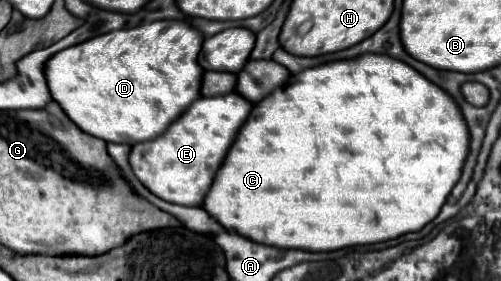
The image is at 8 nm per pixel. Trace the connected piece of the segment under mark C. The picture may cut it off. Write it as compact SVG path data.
M364 53L354 59L328 61L304 69L302 73L292 75L290 81L282 85L282 89L276 89L274 93L270 93L270 97L258 101L250 117L238 131L238 137L230 147L230 153L226 155L226 161L218 171L218 177L214 179L214 189L210 189L210 197L206 197L202 207L208 213L214 213L214 217L218 217L224 227L238 229L238 233L246 233L246 237L254 237L254 241L266 241L266 245L278 245L282 249L334 251L352 245L380 243L410 231L420 231L440 213L442 205L446 203L446 197L450 195L450 191L454 189L454 185L462 175L462 167L466 163L468 153L470 153L470 133L466 119L462 117L458 103L446 91L442 91L436 83L428 81L422 73L418 73L404 61L386 57L384 53Z

